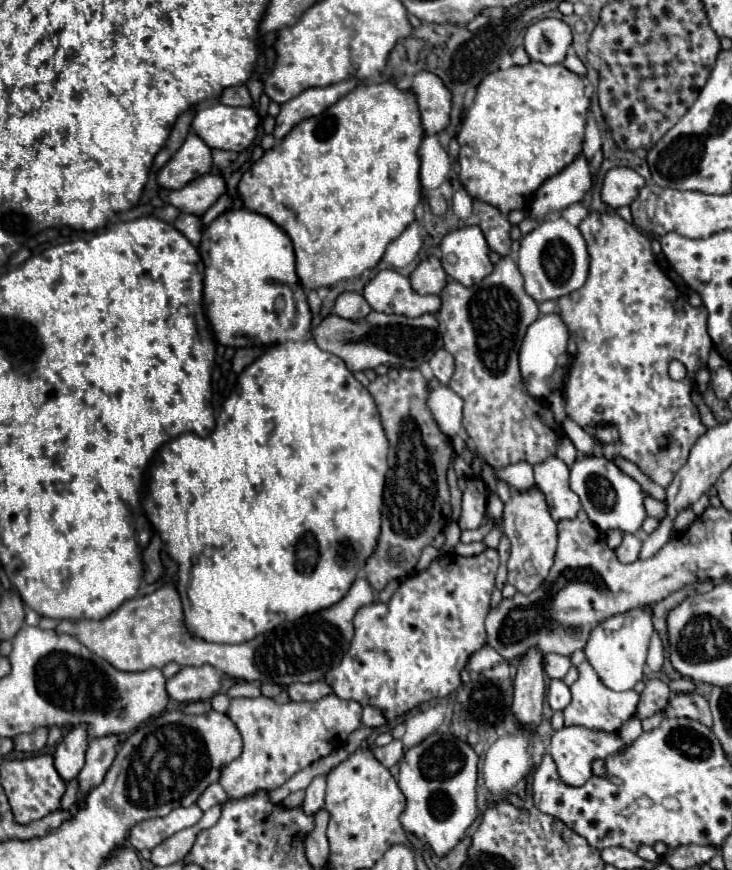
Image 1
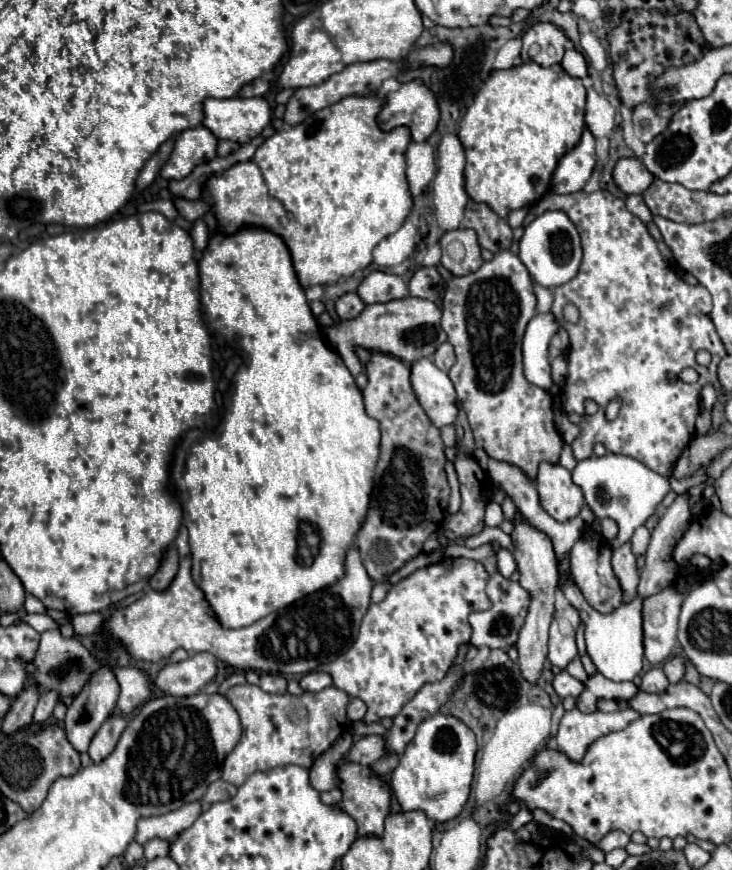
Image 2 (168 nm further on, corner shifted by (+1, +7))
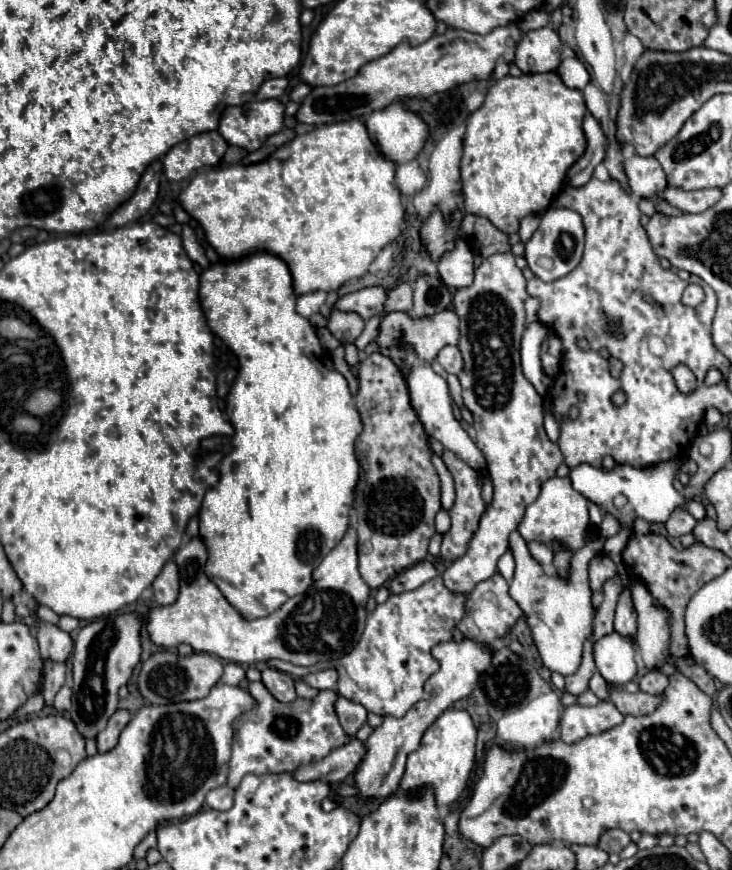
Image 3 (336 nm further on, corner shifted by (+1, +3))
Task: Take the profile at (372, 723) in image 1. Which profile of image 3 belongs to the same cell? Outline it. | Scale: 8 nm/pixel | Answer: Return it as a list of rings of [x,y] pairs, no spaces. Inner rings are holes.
[[[338,697],[334,703],[334,711],[338,715],[338,721],[342,725],[342,729],[354,737],[356,731],[366,723],[366,709],[358,703],[348,701],[346,697]]]

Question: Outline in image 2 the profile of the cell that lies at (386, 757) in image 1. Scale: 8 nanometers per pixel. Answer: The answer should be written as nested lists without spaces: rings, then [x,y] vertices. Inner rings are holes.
[[[366,735],[366,737],[360,737],[352,745],[352,749],[348,751],[346,757],[354,763],[360,763],[360,765],[372,765],[374,761],[378,761],[386,755],[388,755],[386,739],[380,735]]]

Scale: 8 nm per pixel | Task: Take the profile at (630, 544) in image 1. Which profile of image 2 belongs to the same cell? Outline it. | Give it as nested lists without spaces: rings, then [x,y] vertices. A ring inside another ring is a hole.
[[[632,543],[620,545],[612,553],[612,567],[614,573],[624,589],[624,601],[630,601],[636,595],[638,585],[638,569],[636,569],[636,555],[632,553]]]

